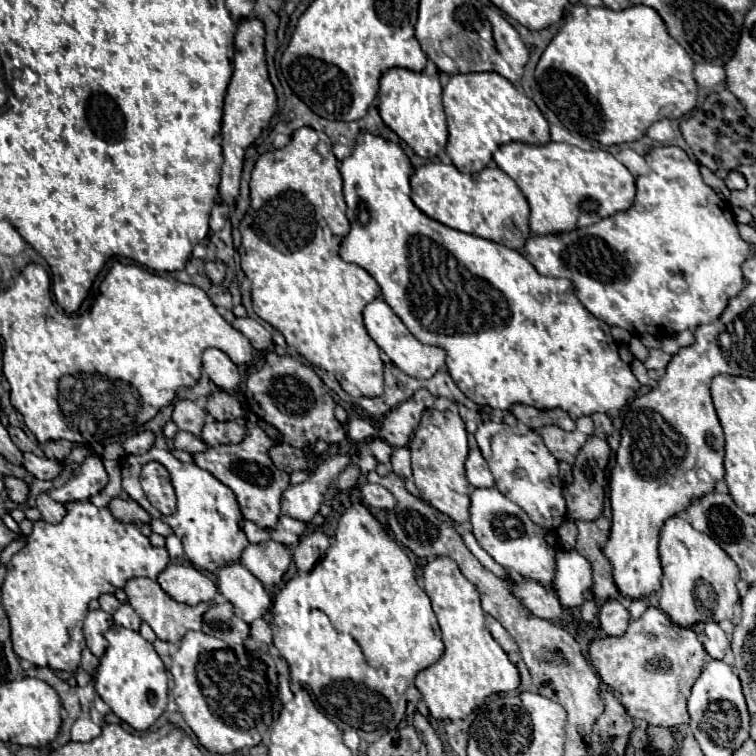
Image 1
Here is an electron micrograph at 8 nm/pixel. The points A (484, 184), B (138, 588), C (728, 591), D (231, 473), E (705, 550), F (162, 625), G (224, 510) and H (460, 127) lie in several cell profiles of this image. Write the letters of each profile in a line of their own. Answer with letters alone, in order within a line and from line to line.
A
B F
C E
D
G
H

